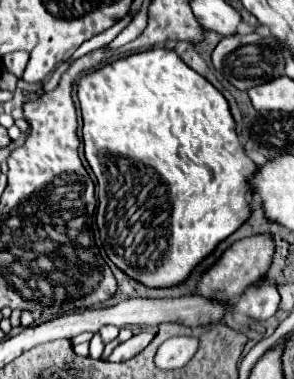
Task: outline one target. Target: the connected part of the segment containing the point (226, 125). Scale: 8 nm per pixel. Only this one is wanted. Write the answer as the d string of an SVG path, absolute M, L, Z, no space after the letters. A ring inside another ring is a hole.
M151 48L151 50L135 52L125 58L115 60L111 64L105 64L103 68L99 68L95 72L81 76L77 80L77 98L81 102L85 158L97 176L97 226L99 226L99 234L101 234L107 256L127 276L133 276L135 280L143 282L145 286L161 288L161 286L173 286L173 284L183 282L189 276L189 272L209 252L213 252L213 248L223 238L233 234L249 218L249 202L247 202L247 184L245 182L249 180L249 176L255 174L257 166L245 156L245 150L237 140L235 122L229 112L227 100L211 82L207 82L201 74L191 70L171 48Z

